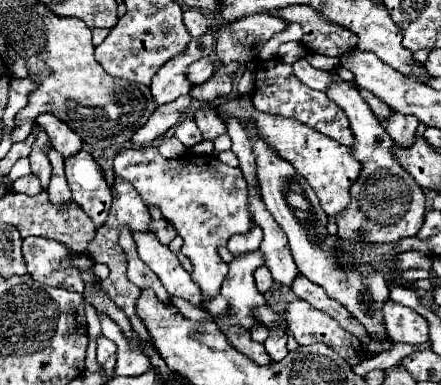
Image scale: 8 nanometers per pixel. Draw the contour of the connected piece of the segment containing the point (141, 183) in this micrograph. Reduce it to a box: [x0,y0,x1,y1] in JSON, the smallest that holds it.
[115,146,253,300]

